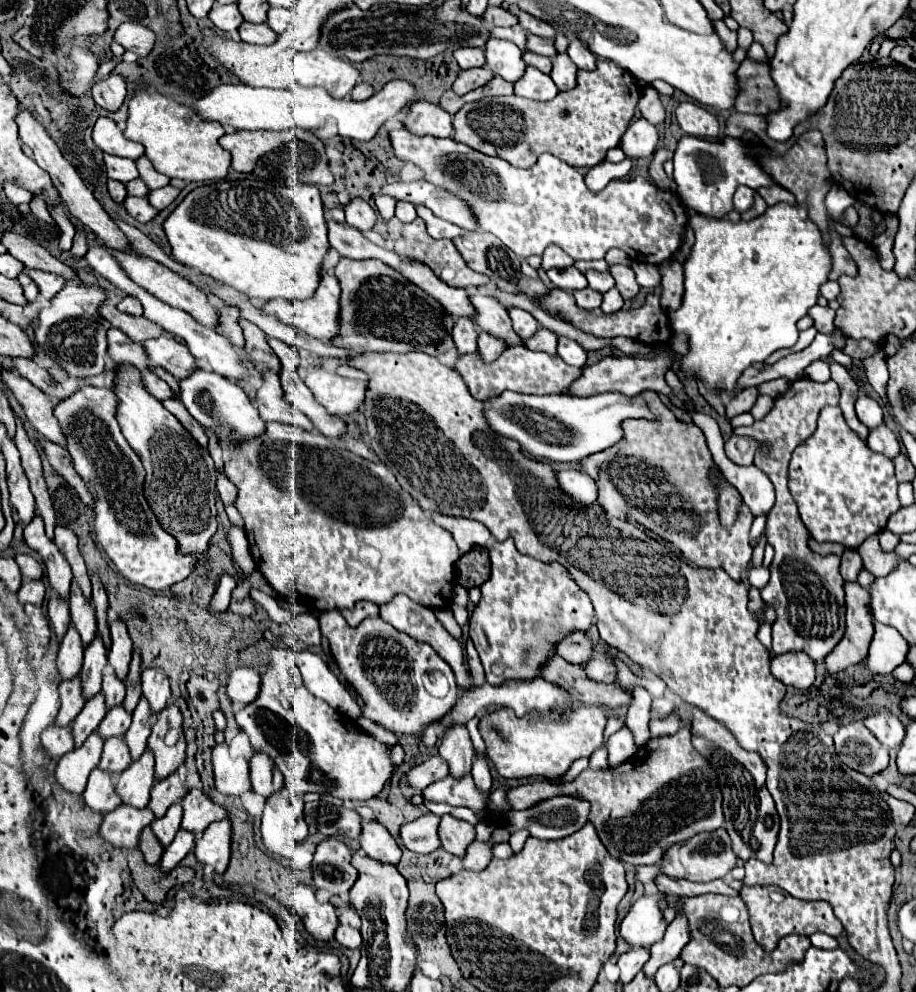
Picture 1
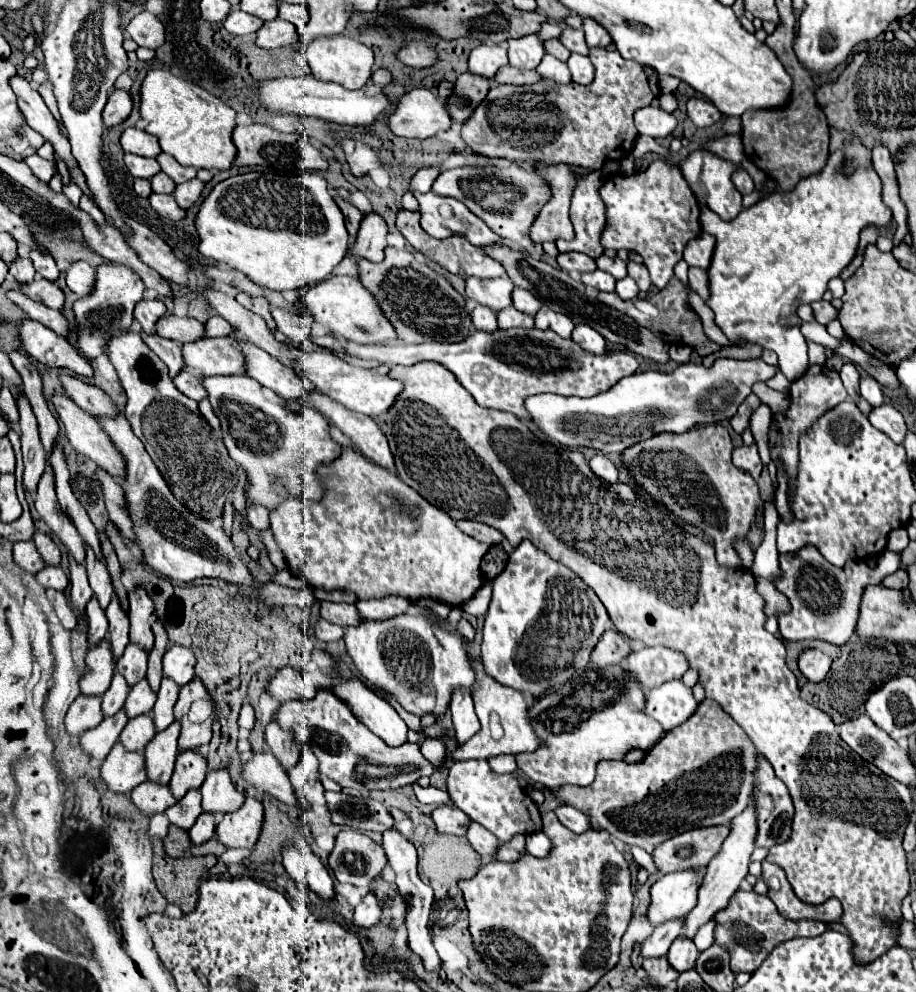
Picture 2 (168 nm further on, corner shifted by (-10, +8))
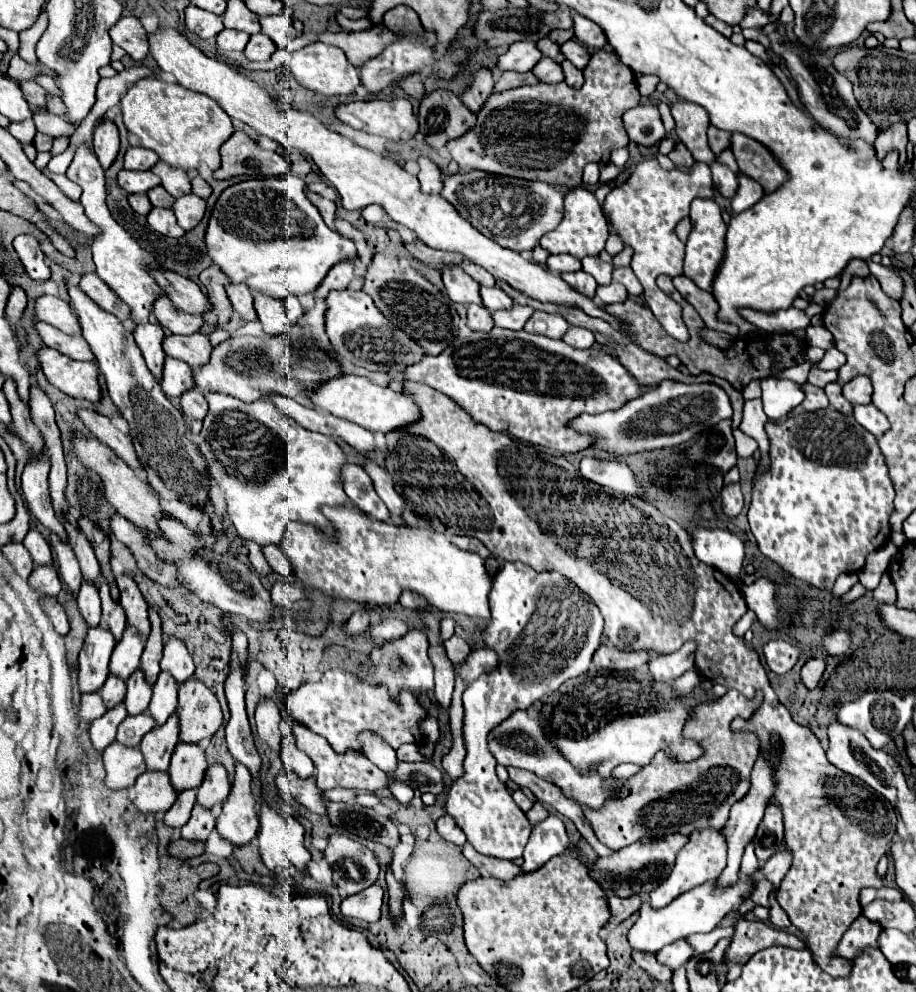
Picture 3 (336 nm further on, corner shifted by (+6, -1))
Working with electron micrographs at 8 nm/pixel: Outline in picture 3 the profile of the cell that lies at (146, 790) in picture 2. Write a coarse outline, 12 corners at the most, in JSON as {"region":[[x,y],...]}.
{"region":[[168,772],[138,776],[140,812],[166,812],[178,796]]}

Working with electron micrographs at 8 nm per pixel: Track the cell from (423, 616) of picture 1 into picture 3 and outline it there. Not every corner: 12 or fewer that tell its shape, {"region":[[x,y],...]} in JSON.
{"region":[[518,710],[488,736],[498,764],[530,770],[566,798],[598,810],[628,786],[610,788],[596,766],[574,768]]}

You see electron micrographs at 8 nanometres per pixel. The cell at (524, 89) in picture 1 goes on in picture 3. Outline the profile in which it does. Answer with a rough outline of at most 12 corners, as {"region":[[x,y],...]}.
{"region":[[542,58],[532,70],[542,82],[564,80],[562,66],[552,58]]}

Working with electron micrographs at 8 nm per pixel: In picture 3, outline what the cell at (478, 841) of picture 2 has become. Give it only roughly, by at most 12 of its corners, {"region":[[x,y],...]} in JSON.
{"region":[[468,844],[462,852],[482,876],[512,880],[522,874],[514,862],[488,858]]}

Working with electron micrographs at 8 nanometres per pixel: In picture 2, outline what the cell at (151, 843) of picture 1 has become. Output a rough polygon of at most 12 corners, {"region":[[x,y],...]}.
{"region":[[168,827],[162,839],[164,851],[170,857],[182,857],[192,845],[188,831]]}

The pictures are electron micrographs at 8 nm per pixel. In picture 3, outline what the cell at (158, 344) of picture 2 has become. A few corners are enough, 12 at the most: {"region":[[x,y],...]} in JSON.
{"region":[[166,358],[160,386],[180,398],[196,386],[186,362]]}

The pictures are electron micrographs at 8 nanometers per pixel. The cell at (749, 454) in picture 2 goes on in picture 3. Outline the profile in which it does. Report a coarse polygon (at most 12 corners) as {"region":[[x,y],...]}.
{"region":[[740,484],[722,490],[722,510],[738,518],[744,508]]}

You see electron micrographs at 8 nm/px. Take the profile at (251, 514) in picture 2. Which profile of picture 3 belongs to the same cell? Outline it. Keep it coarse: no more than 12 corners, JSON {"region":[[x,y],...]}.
{"region":[[264,546],[268,564],[282,576],[294,568],[278,546]]}

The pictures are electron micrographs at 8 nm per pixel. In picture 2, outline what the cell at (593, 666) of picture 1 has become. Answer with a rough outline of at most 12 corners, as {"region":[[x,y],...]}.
{"region":[[642,647],[624,671],[646,689],[680,679],[688,663],[666,647]]}

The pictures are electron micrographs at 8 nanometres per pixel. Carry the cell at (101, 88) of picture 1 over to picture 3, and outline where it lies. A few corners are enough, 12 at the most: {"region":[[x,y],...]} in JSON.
{"region":[[104,120],[94,130],[94,154],[104,170],[118,156],[118,128]]}

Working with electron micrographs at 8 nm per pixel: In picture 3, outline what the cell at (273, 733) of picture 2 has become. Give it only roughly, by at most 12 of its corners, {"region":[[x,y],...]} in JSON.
{"region":[[262,698],[256,708],[260,740],[278,750],[282,710]]}

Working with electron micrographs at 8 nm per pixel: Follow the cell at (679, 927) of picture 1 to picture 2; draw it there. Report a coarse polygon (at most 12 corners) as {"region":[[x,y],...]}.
{"region":[[748,805],[708,863],[698,905],[684,917],[694,939],[748,875],[756,813]]}

